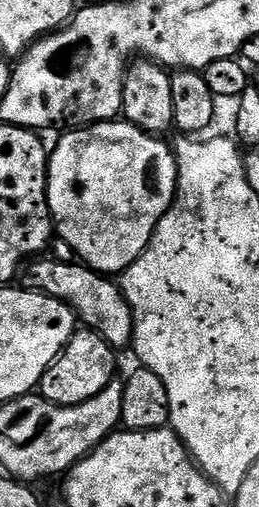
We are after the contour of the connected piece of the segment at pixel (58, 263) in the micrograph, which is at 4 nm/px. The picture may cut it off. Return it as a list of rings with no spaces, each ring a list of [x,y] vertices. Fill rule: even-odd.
[[[36,258],[31,261],[19,273],[18,280],[23,287],[30,292],[41,292],[50,298],[58,298],[64,304],[71,306],[72,311],[76,313],[76,319],[85,329],[99,334],[103,340],[114,350],[127,349],[132,342],[132,331],[134,330],[134,318],[126,298],[122,294],[119,283],[107,275],[101,274],[89,268],[87,264],[71,262],[67,264],[64,260],[44,260],[48,258]]]

